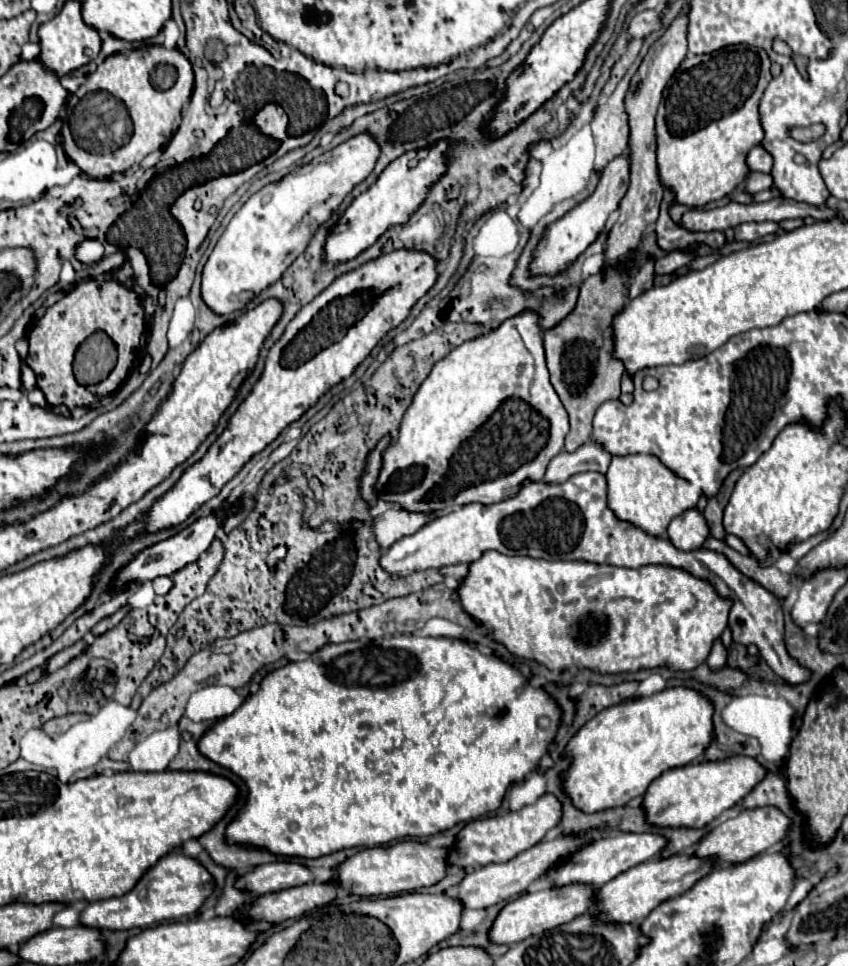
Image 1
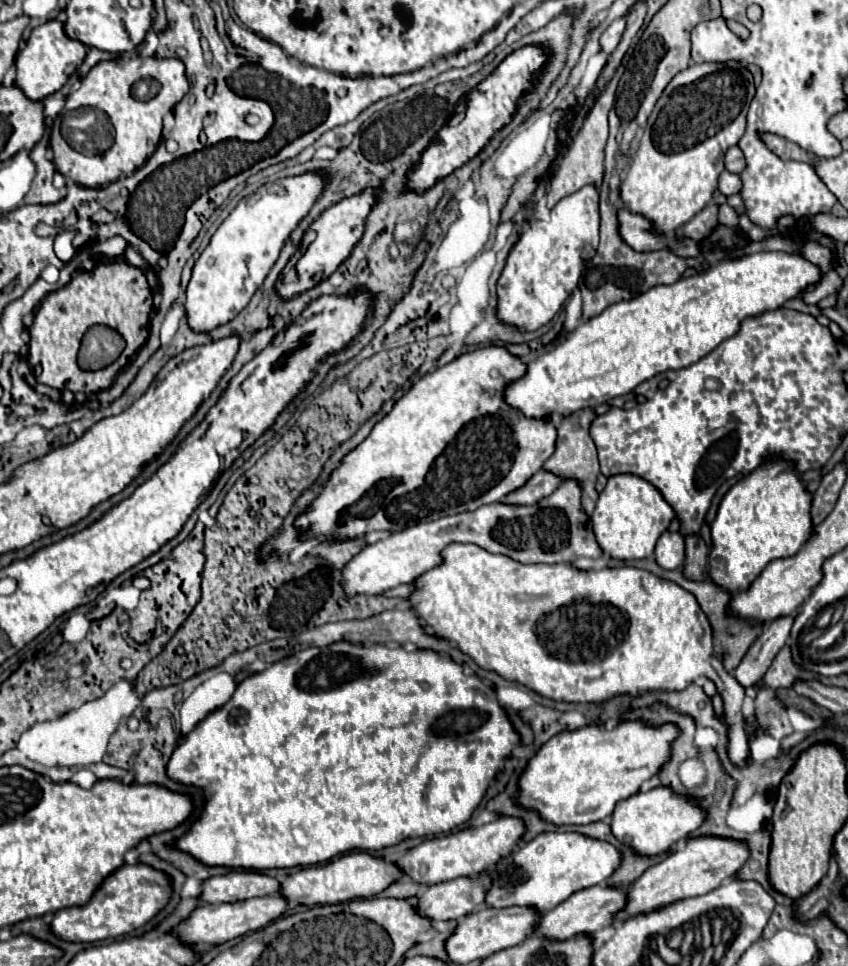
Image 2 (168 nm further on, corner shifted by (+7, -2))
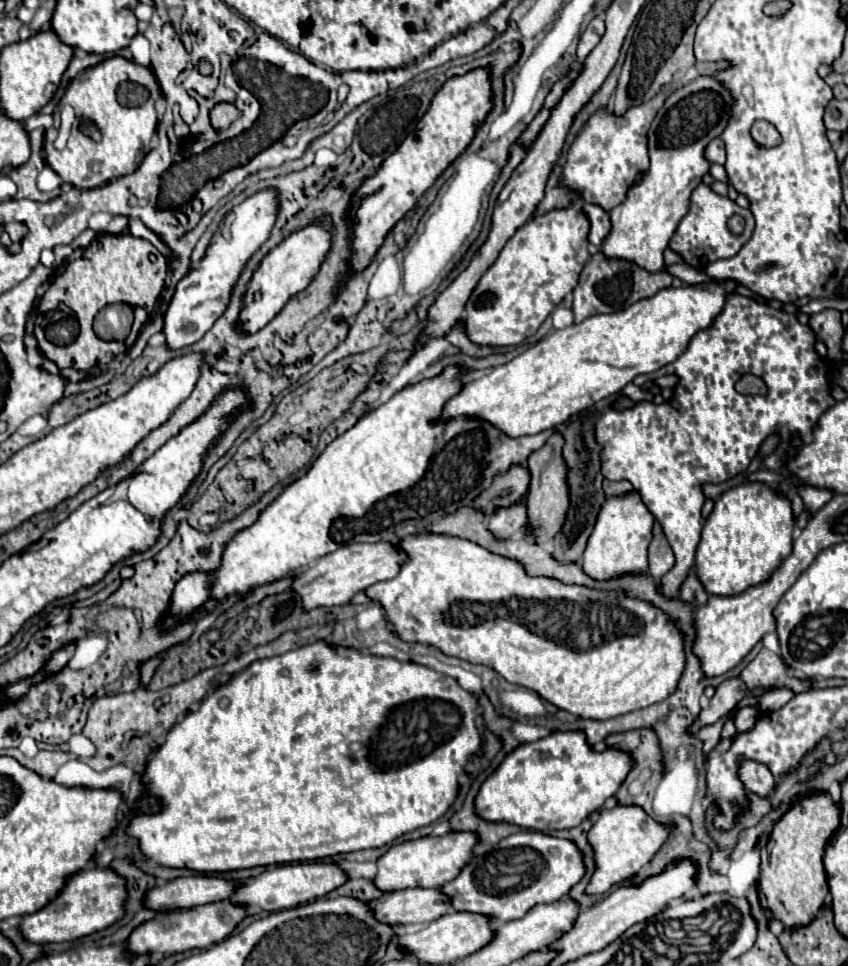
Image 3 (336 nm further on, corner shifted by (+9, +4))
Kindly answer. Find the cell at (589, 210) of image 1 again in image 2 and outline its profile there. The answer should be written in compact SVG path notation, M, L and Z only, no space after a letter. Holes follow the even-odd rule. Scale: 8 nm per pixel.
M593 185L563 197L547 221L529 221L511 249L497 281L497 319L517 331L537 331L547 325L575 291L581 273L597 251L599 193Z

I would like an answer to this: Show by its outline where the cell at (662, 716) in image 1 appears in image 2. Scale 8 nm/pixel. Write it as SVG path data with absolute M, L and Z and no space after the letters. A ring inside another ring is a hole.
M643 721L619 723L613 731L605 731L599 725L561 731L529 759L517 781L519 797L515 803L535 811L543 821L557 827L603 821L619 801L631 797L643 781L657 775L667 763L671 743L677 735L675 725L655 729Z

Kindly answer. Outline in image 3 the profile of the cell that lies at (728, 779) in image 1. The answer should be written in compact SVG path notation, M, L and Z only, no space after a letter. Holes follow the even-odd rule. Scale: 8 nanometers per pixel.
M615 805L611 809L603 809L589 831L589 843L595 849L597 871L593 873L587 891L603 893L611 885L619 885L621 881L633 877L659 851L659 847L667 841L669 835L669 825L655 821L637 805Z

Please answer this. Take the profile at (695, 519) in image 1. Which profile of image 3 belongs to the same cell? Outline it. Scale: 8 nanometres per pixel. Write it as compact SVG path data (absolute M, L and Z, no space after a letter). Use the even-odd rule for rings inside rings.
M663 533L655 535L649 545L649 573L655 579L661 579L665 573L671 571L673 565L675 565L675 555L671 553L667 537L663 537Z

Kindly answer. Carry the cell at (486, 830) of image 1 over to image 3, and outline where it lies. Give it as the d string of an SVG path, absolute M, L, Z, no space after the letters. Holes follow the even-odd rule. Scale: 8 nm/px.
M451 831L443 837L419 837L409 839L399 845L393 845L377 861L375 885L381 891L397 891L409 887L439 887L447 881L453 881L459 875L459 869L467 865L473 857L473 849L479 843L479 835L471 831Z

